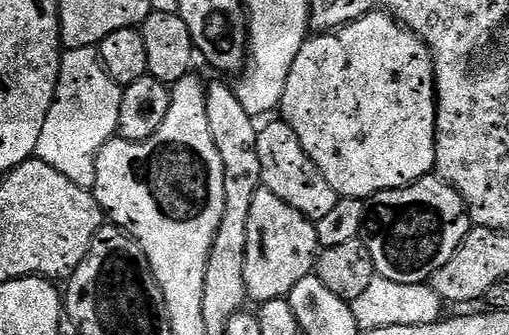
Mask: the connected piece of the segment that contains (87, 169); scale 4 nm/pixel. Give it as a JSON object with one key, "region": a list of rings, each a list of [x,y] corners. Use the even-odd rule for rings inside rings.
{"region":[[[96,47],[67,50],[59,59],[57,92],[49,116],[45,116],[45,128],[41,128],[34,157],[49,164],[49,168],[57,168],[73,184],[91,190],[97,180],[97,156],[110,138],[119,133],[122,95],[121,87],[103,67]]]}

